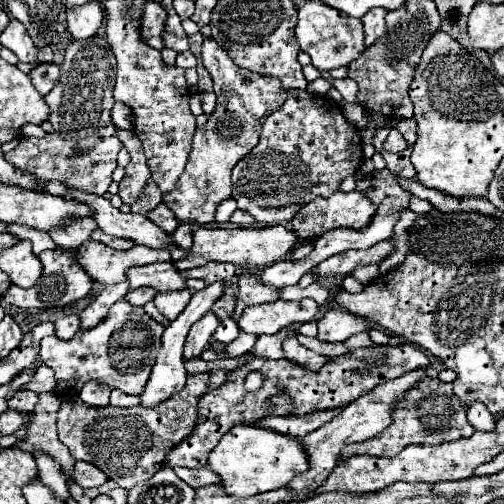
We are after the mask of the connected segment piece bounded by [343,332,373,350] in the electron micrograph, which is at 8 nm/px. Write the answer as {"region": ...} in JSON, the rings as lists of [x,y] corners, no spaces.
{"region":[[[361,332],[361,334],[355,334],[351,336],[351,338],[347,338],[343,344],[345,344],[349,350],[355,350],[355,348],[359,348],[359,346],[371,346],[373,342],[369,340],[369,334],[367,334],[367,332]]]}

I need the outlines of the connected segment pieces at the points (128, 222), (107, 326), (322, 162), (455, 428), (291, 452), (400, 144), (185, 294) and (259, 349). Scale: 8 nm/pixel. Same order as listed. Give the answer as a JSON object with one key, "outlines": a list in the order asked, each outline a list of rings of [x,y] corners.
{"outlines":[[[[49,182],[49,186],[45,188],[45,192],[49,194],[63,194],[65,198],[77,198],[79,202],[89,202],[89,206],[93,206],[95,210],[95,220],[99,224],[99,228],[109,234],[109,236],[117,236],[117,238],[127,238],[127,240],[133,240],[135,244],[143,244],[143,246],[149,246],[149,248],[157,248],[157,250],[169,250],[173,260],[181,260],[189,254],[187,248],[181,248],[177,244],[173,244],[171,236],[167,232],[163,232],[159,226],[155,226],[153,222],[149,222],[147,216],[139,216],[139,214],[123,214],[119,208],[111,206],[111,202],[107,198],[101,198],[101,196],[95,196],[95,194],[79,194],[79,190],[69,190],[65,186],[61,186],[59,182]]],[[[115,302],[105,320],[97,326],[75,334],[71,340],[61,340],[55,334],[41,340],[39,358],[45,362],[57,380],[55,394],[61,400],[73,400],[81,386],[87,382],[107,384],[111,390],[117,388],[125,394],[139,396],[149,380],[153,358],[161,350],[161,334],[163,326],[155,322],[141,306],[131,306],[129,302]]],[[[287,90],[287,100],[275,110],[263,124],[259,144],[237,162],[233,168],[233,198],[241,210],[247,210],[257,222],[275,226],[289,222],[301,206],[311,202],[315,196],[327,198],[339,184],[357,172],[363,160],[363,142],[359,132],[345,120],[343,110],[331,106],[325,98],[319,98],[307,90]]],[[[425,378],[421,380],[411,392],[405,394],[405,402],[395,408],[393,422],[389,428],[385,428],[379,436],[369,438],[365,442],[349,444],[341,450],[343,458],[367,454],[367,456],[395,456],[409,444],[419,446],[439,446],[443,442],[453,442],[459,438],[469,438],[475,432],[475,428],[467,420],[467,408],[463,402],[455,396],[451,382],[441,382],[439,378]]],[[[241,424],[233,426],[209,452],[209,466],[217,476],[221,476],[221,484],[225,486],[227,494],[233,494],[235,498],[249,498],[287,486],[293,476],[309,468],[309,460],[297,438],[261,426]]],[[[391,128],[391,130],[389,130],[389,136],[387,136],[385,144],[383,144],[383,148],[385,148],[387,152],[401,152],[401,150],[407,148],[407,142],[405,142],[403,134],[401,134],[397,128]]],[[[181,290],[181,292],[169,292],[169,294],[157,294],[153,298],[157,310],[167,318],[167,320],[175,320],[181,310],[189,304],[191,298],[191,290]]],[[[287,326],[287,328],[283,328],[281,332],[277,332],[277,334],[273,334],[273,336],[261,336],[261,338],[257,340],[257,344],[253,346],[251,356],[279,360],[279,358],[283,358],[283,348],[281,348],[283,340],[285,340],[287,336],[295,336],[295,334],[297,334],[297,332],[295,332],[295,326]]]]}

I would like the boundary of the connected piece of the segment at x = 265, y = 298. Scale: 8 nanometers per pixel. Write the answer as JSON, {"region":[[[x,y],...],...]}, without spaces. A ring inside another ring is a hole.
{"region":[[[253,268],[251,274],[241,274],[239,276],[239,282],[237,282],[237,306],[235,306],[235,312],[231,314],[233,320],[239,320],[241,312],[247,306],[255,306],[255,304],[265,304],[265,302],[277,300],[277,288],[265,286],[265,284],[257,282],[257,278],[255,278],[255,272],[263,268]]]}

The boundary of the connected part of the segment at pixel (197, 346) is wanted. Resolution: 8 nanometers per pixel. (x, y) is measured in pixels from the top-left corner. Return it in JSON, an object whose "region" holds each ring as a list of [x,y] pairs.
{"region":[[[213,312],[205,314],[197,324],[193,324],[191,330],[189,330],[189,334],[187,334],[183,358],[185,358],[185,360],[191,360],[191,358],[199,356],[199,354],[207,348],[209,338],[211,338],[211,334],[215,332],[217,326],[219,326],[219,320],[215,318]]]}

